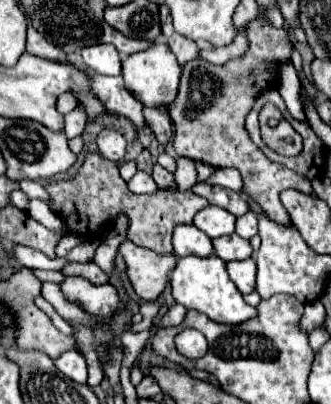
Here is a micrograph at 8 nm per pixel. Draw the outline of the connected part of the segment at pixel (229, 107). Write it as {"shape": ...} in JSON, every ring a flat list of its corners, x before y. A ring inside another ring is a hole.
{"shape":[[252,20,246,28,248,36,248,52,240,58,232,58,222,66,214,66,206,60,192,60,184,66,180,78,180,90,170,106,170,116,174,122,174,150,180,156,206,162,214,168,236,168,242,174,244,188,248,194,272,222,288,226,290,218,280,202,282,190,298,190,304,194,312,194,312,186,296,172,282,168,280,164,270,162,248,138,244,130,244,116,250,112,254,104,254,96,262,92,262,88,276,86,278,66,290,58,290,38,286,30,276,30,268,20]]}

